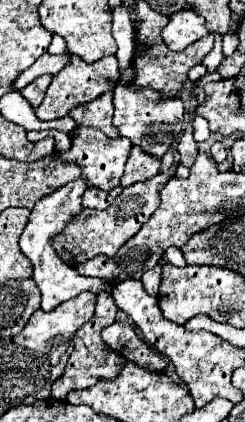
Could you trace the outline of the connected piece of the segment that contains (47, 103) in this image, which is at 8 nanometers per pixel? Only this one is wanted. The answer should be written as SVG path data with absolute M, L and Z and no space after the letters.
M71 55L71 61L51 79L51 85L47 87L43 103L35 109L35 115L43 121L65 117L71 111L71 107L87 103L105 91L113 91L117 81L119 81L119 73L117 73L117 57L115 55L107 55L93 63L85 63L77 55Z

